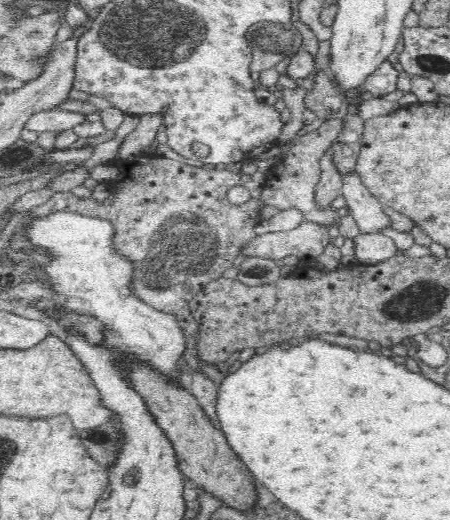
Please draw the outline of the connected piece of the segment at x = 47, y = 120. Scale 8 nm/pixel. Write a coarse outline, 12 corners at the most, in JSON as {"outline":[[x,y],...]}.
{"outline":[[39,110],[26,125],[37,131],[69,130],[89,121],[83,111]]}

